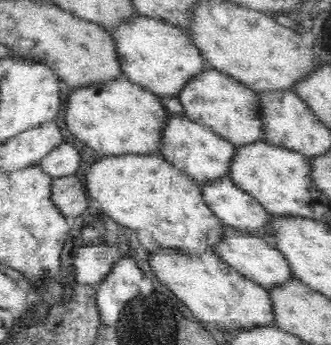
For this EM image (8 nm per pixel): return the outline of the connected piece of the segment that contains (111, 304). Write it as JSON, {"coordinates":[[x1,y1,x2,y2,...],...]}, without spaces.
{"coordinates":[[123,256,113,265,97,287,96,303,101,323,113,326,117,322,125,300,137,296,143,278,143,270,133,256]]}

